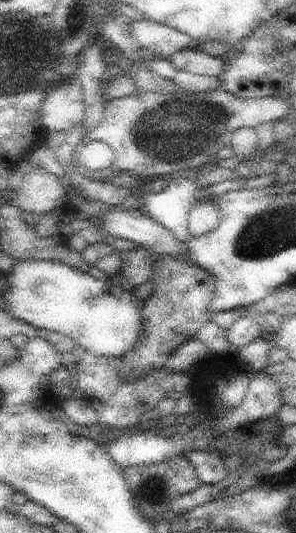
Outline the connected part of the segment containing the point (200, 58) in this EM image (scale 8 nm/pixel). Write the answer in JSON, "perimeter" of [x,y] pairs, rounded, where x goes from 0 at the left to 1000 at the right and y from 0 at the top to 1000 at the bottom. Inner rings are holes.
{"perimeter":[[[649,88],[608,92],[564,113],[578,114],[601,133],[635,133],[659,141],[703,141],[740,148],[747,139],[757,139],[770,118],[770,109],[723,107]]]}

